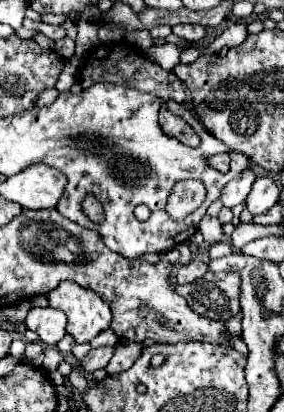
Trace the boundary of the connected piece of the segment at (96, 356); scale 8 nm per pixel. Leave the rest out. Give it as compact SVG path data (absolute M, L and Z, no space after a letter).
M98 347L98 349L92 349L84 359L78 361L78 365L86 371L86 373L94 373L96 369L104 369L112 357L114 349L112 347Z

